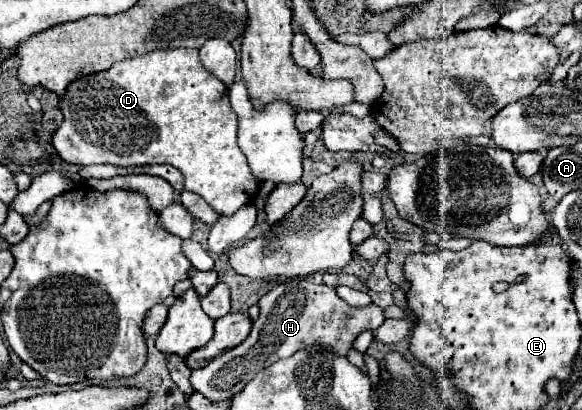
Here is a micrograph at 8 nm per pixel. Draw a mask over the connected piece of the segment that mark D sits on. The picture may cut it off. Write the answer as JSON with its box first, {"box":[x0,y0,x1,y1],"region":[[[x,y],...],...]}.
{"box":[52,49,260,215],"region":[[[160,49],[120,61],[106,71],[80,77],[78,81],[72,81],[64,97],[60,97],[60,111],[64,121],[54,131],[52,145],[66,163],[112,163],[120,167],[168,163],[182,171],[186,179],[184,189],[204,197],[204,201],[220,215],[236,213],[242,205],[254,201],[258,193],[260,183],[254,181],[246,157],[236,143],[238,121],[228,101],[228,87],[202,69],[198,49]]]}

